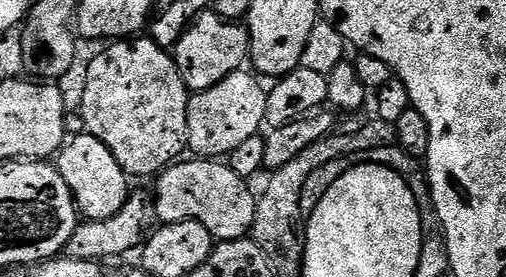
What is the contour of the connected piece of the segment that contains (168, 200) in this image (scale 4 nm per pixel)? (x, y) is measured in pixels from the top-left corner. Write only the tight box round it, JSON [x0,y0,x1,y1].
[157,157,256,240]

